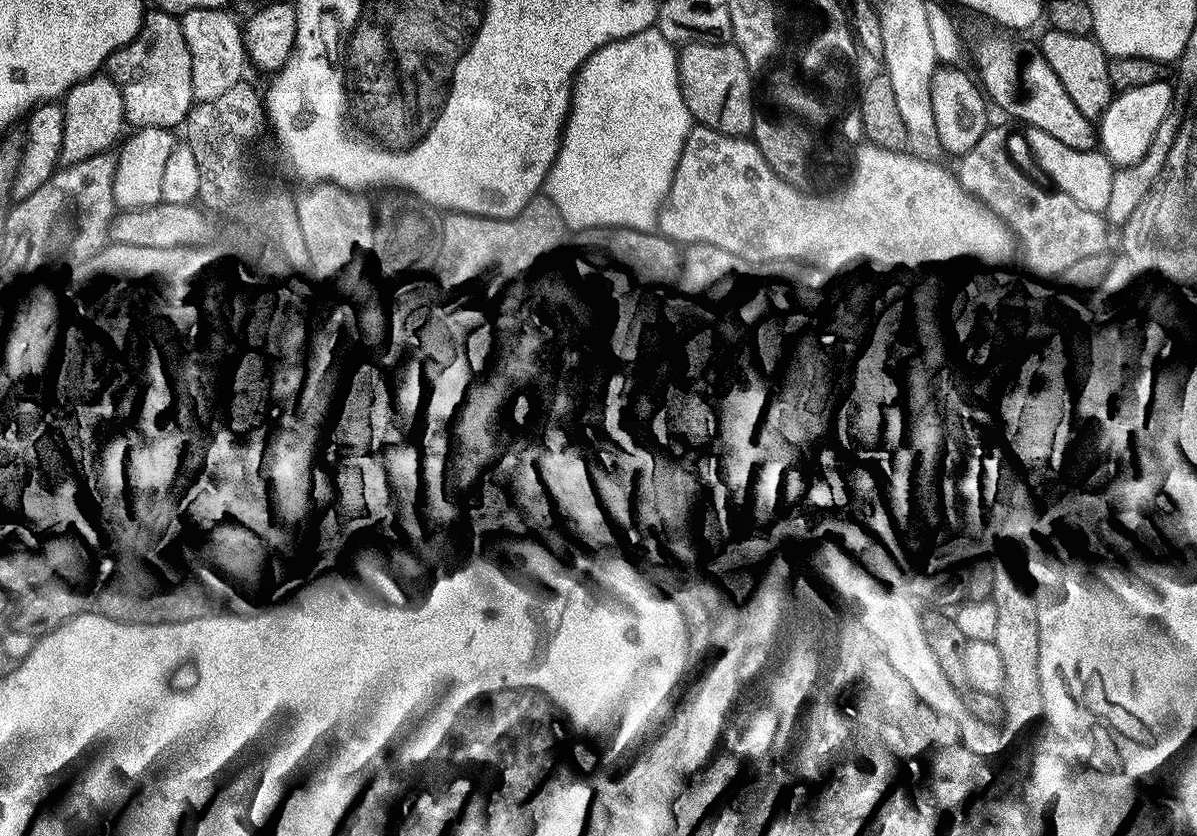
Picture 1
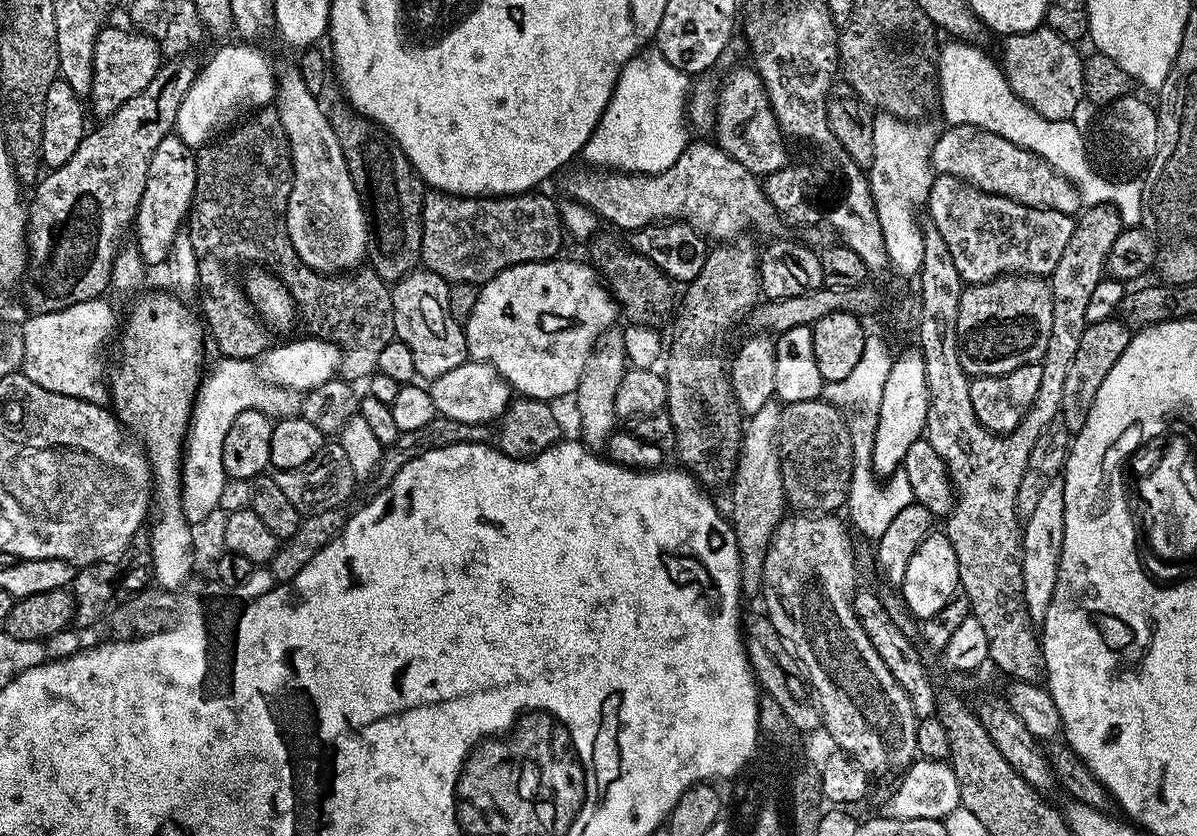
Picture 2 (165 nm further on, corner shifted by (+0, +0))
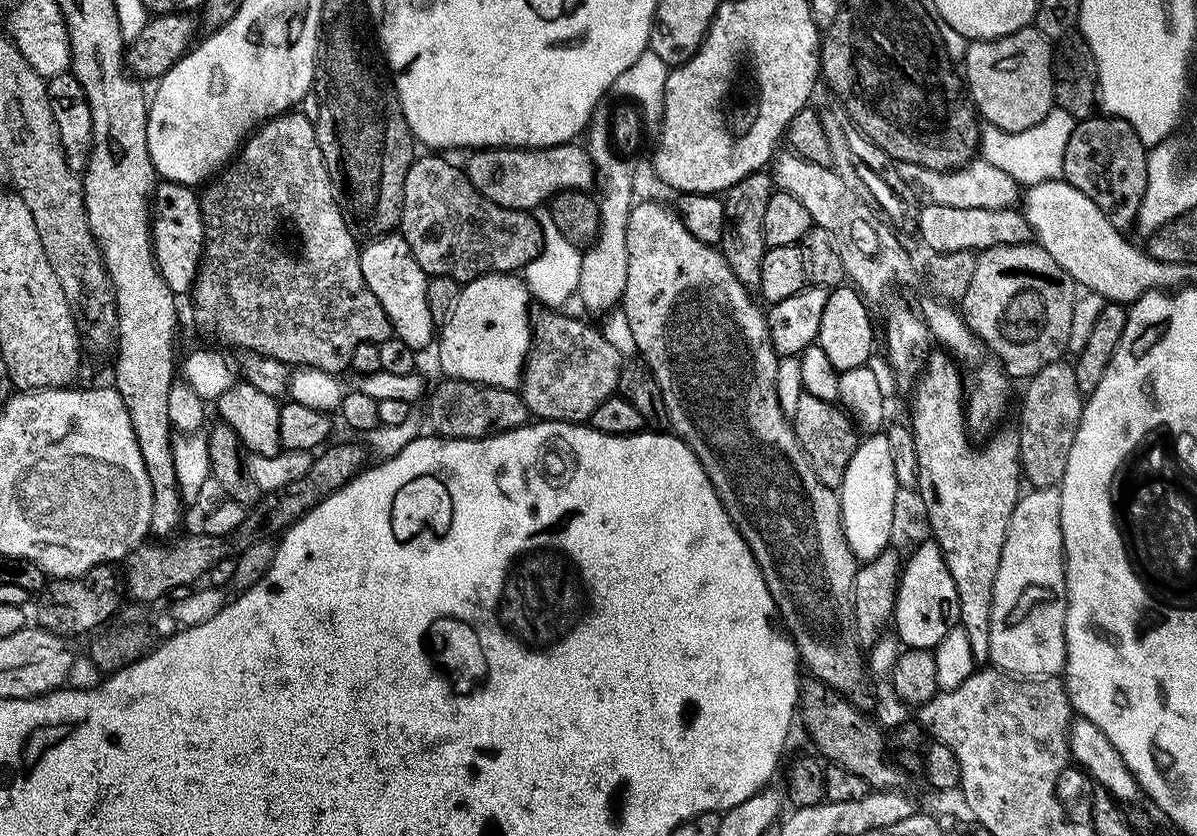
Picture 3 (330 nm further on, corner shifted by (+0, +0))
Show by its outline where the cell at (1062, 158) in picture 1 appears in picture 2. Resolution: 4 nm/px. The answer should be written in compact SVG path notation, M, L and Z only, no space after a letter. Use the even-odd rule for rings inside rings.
M965 124L945 127L933 146L931 167L941 176L952 176L957 182L971 184L982 192L1005 196L1031 208L1049 208L1069 214L1079 213L1082 208L1075 188L1063 176L1056 175L1040 157L981 128Z

